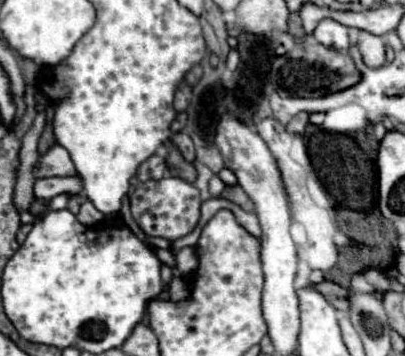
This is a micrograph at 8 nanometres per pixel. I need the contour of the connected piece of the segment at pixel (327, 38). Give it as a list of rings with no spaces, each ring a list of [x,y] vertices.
[[[325,18],[317,24],[313,36],[323,46],[333,46],[333,48],[347,48],[349,46],[349,28],[343,24],[337,24],[329,18]]]

